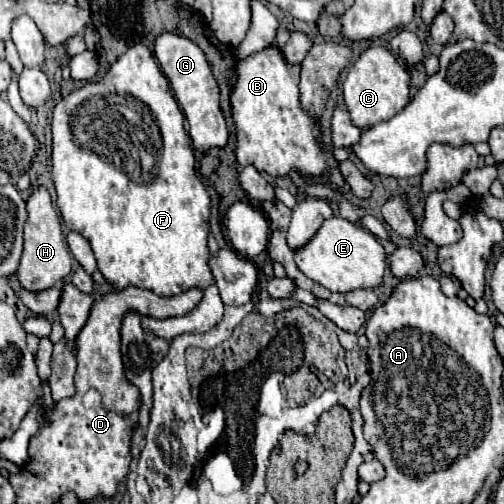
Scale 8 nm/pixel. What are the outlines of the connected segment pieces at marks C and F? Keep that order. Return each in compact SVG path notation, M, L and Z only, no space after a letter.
M370 46L350 66L342 92L352 122L358 128L370 128L378 122L390 120L394 114L398 114L398 110L402 110L402 106L410 104L410 70L404 62L394 58L388 48Z
M144 44L130 46L126 50L126 54L122 54L110 66L110 70L106 72L106 76L100 82L90 82L78 90L74 90L68 98L58 102L54 108L54 116L52 116L52 138L54 138L52 180L56 186L56 194L58 194L56 204L60 208L60 216L62 216L64 224L68 226L68 230L82 234L90 242L94 256L96 256L96 262L98 262L98 270L104 274L106 282L118 290L124 290L128 286L136 286L136 288L152 290L158 296L176 296L176 294L186 292L192 286L208 288L214 284L214 276L212 276L210 266L208 266L208 258L210 258L210 254L208 254L210 196L208 196L206 186L196 176L196 170L194 170L196 160L194 160L192 142L190 142L190 136L184 130L182 122L184 122L184 116L182 116L182 110L178 108L178 102L170 94L168 80L160 72L154 54Z

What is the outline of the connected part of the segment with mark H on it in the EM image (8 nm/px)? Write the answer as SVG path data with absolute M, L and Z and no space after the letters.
M40 186L32 192L32 196L26 202L26 210L28 210L28 220L24 226L24 252L22 252L16 276L24 290L42 292L42 290L52 288L58 280L64 280L70 274L72 254L64 240L60 218L56 214L56 208L46 188Z

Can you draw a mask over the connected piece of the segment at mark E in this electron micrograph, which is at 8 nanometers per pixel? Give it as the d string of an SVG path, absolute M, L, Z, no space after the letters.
M340 216L328 218L316 236L300 250L294 252L296 266L314 282L322 284L330 292L354 292L354 290L374 290L382 284L386 272L386 252L384 246L366 228L352 224Z

